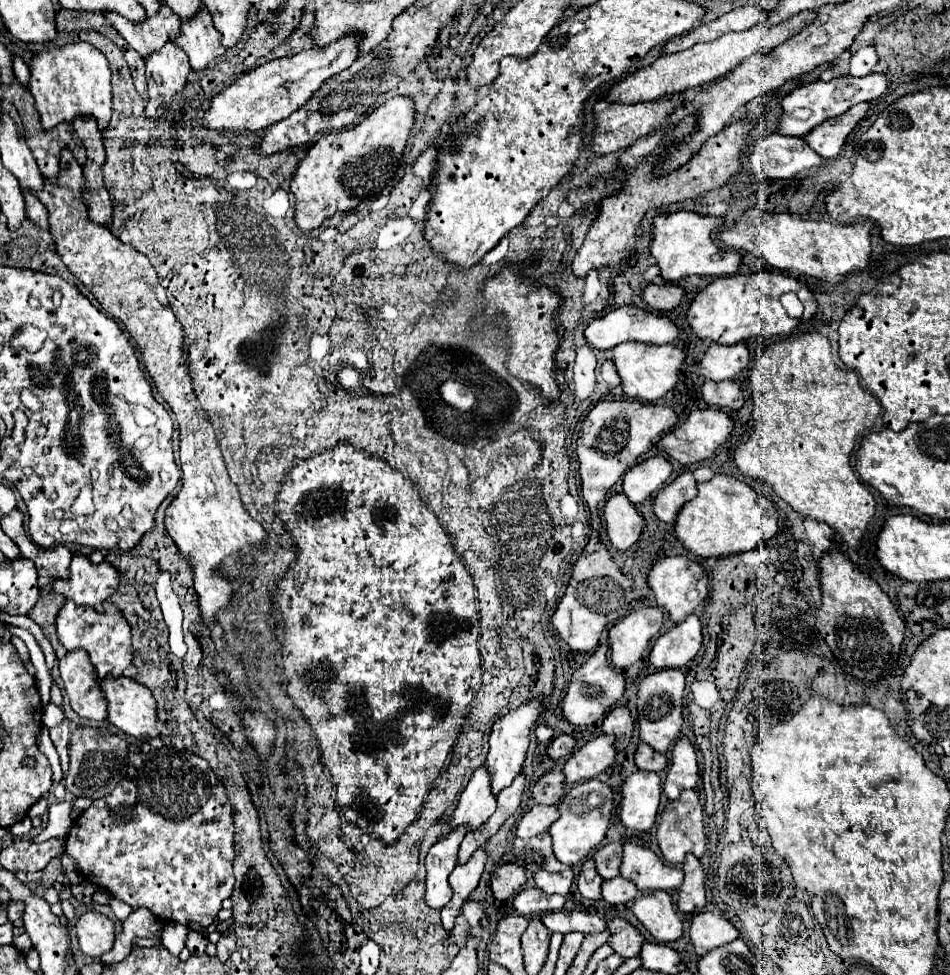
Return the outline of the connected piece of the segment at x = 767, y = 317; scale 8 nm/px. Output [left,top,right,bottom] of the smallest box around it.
[687,271,817,345]

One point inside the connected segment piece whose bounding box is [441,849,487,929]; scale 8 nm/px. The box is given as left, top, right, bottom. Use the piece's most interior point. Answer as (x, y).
(464, 879)

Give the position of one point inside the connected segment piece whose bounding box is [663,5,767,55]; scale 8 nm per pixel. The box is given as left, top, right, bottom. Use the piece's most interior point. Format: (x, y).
(742, 18)

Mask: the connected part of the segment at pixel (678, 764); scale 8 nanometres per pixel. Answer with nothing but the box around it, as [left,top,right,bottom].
[663,737,699,799]

